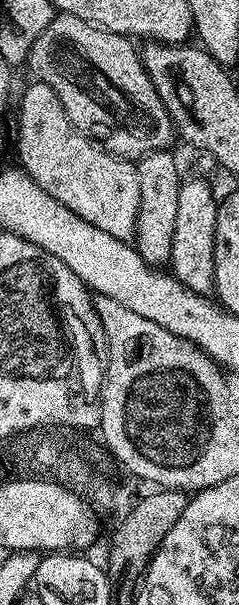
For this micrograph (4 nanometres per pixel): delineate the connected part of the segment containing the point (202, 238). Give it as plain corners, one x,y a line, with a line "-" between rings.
203,178
182,183
177,196
177,224
173,224
170,273
193,292
210,295
215,288
215,233
219,202
211,186

